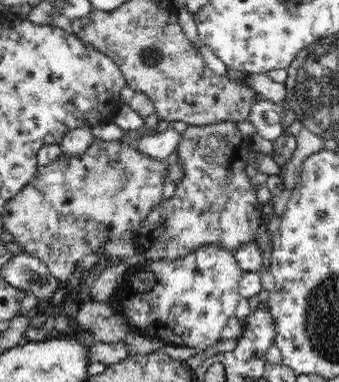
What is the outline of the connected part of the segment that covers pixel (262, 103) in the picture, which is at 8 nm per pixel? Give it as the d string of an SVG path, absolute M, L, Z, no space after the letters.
M259 95L257 101L253 101L248 121L254 125L259 135L273 142L283 135L283 130L287 130L287 127L281 124L280 113L284 110L285 107L281 103L275 103Z

